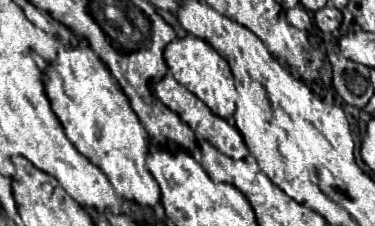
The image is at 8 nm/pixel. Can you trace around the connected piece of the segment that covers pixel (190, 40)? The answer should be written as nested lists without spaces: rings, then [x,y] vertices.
[[[184,36],[184,38],[178,38],[178,40],[174,40],[174,42],[170,42],[166,46],[164,60],[166,60],[168,68],[170,68],[172,78],[178,84],[182,84],[196,98],[200,98],[216,116],[220,116],[224,120],[232,118],[232,114],[236,110],[238,92],[236,92],[236,86],[234,86],[234,78],[232,78],[230,66],[224,60],[222,54],[218,54],[204,40],[198,40],[194,36]]]

